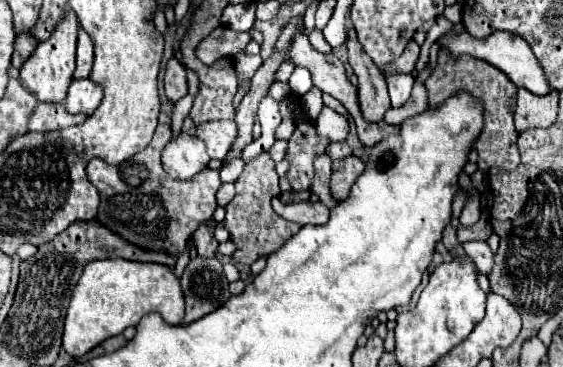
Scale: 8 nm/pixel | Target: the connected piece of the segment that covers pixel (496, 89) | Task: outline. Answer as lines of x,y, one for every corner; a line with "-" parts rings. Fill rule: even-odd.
446,51
438,53
438,65
434,73
426,79
426,89
428,89
428,105
438,107
442,105
448,97
458,95
462,91
472,93
476,101
484,105
484,129
480,131
478,139
474,141
474,149
478,151
478,169
488,171
492,167
514,171
520,161
520,153
516,147
518,133
514,129
514,109
516,109
516,85
496,67
492,67
486,61
474,59
470,55
462,55
460,59
450,59

